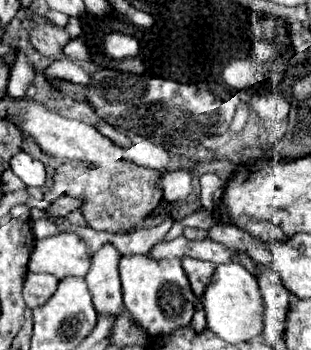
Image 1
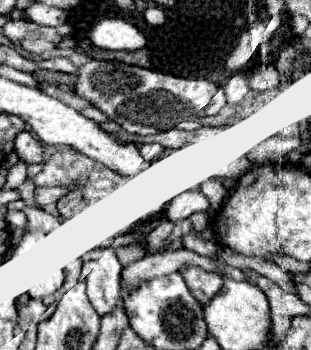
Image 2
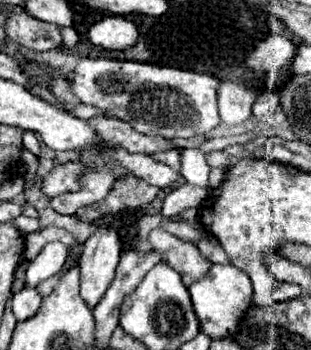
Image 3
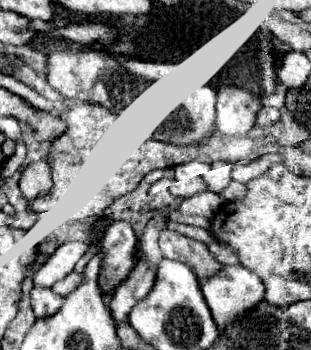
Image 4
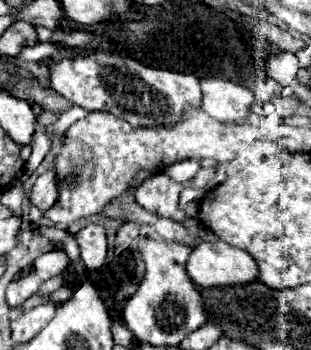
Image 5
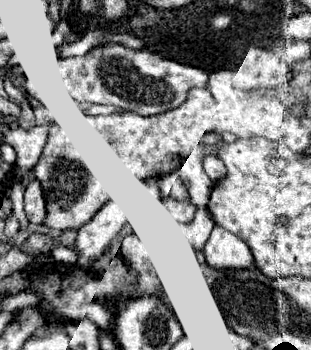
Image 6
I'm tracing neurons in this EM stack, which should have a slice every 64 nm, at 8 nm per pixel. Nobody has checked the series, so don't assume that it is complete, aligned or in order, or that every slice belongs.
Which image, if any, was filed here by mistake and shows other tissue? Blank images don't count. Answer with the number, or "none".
none

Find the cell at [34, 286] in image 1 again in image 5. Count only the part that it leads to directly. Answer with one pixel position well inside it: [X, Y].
[25, 324]

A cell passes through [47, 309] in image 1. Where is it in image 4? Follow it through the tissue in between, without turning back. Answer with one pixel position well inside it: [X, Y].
[80, 337]

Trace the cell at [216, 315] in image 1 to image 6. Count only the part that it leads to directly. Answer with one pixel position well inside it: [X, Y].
[224, 251]

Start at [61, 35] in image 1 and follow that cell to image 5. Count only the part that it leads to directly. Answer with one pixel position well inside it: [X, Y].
[20, 35]

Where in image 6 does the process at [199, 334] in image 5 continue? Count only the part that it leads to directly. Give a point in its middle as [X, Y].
[183, 349]

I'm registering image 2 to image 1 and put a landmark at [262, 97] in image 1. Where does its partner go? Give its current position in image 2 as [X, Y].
[253, 77]

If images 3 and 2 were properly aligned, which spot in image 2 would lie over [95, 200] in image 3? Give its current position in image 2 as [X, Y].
[75, 193]

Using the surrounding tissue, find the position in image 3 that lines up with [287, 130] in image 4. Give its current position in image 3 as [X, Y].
[283, 118]

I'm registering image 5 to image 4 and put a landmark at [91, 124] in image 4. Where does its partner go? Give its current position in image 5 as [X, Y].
[104, 136]

